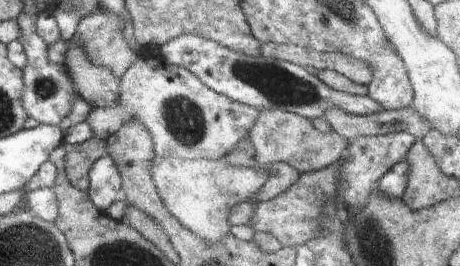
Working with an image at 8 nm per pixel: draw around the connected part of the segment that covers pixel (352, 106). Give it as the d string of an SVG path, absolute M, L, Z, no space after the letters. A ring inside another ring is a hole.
M194 33L179 35L159 48L161 57L169 64L182 66L198 76L206 87L230 100L260 111L275 109L298 114L307 120L321 118L331 109L352 115L370 115L381 111L376 101L365 96L348 95L324 85L311 70L275 59L246 57Z

